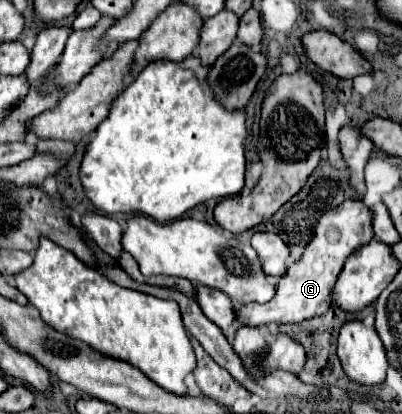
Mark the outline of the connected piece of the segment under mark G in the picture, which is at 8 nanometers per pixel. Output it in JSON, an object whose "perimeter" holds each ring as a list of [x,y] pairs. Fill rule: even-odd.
{"perimeter":[[[344,200],[338,208],[326,212],[314,232],[314,238],[306,246],[302,258],[288,268],[286,276],[278,278],[276,294],[268,304],[242,304],[236,308],[236,320],[242,326],[262,326],[262,324],[294,324],[306,318],[324,314],[332,306],[334,284],[342,272],[344,260],[362,244],[374,238],[372,230],[374,212],[362,200]]]}

